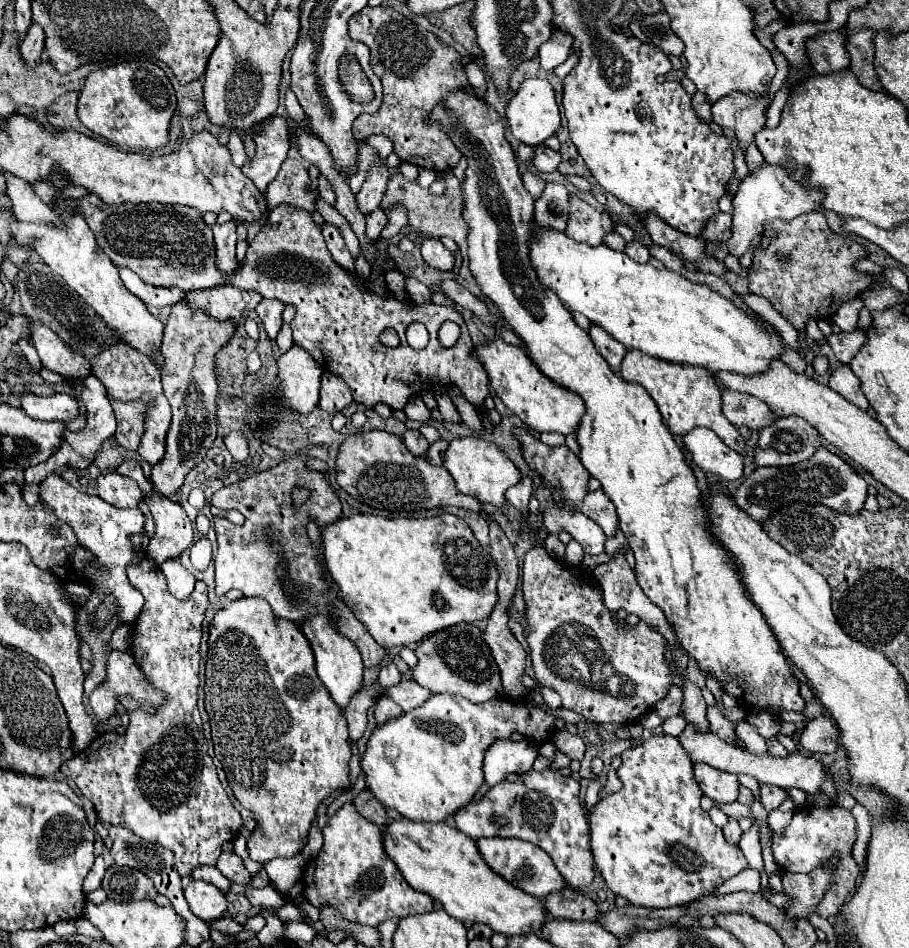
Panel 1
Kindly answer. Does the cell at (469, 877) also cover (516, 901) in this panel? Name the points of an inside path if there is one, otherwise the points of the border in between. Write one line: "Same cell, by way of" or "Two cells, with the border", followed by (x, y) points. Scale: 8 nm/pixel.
Same cell, by way of (489, 896)

